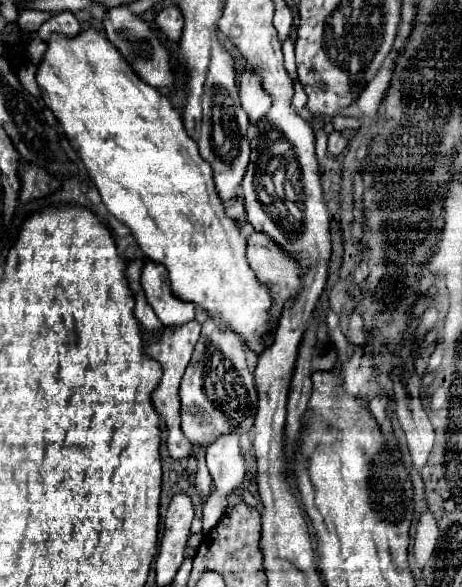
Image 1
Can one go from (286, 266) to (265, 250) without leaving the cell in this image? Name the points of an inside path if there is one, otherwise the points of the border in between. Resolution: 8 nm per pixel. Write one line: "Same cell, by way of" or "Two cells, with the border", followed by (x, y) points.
Same cell, by way of (275, 261)

